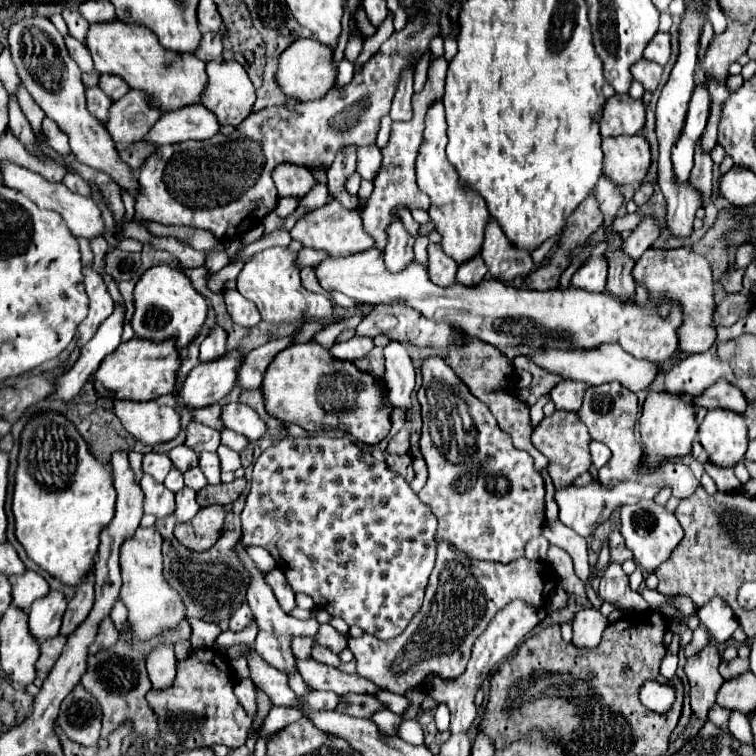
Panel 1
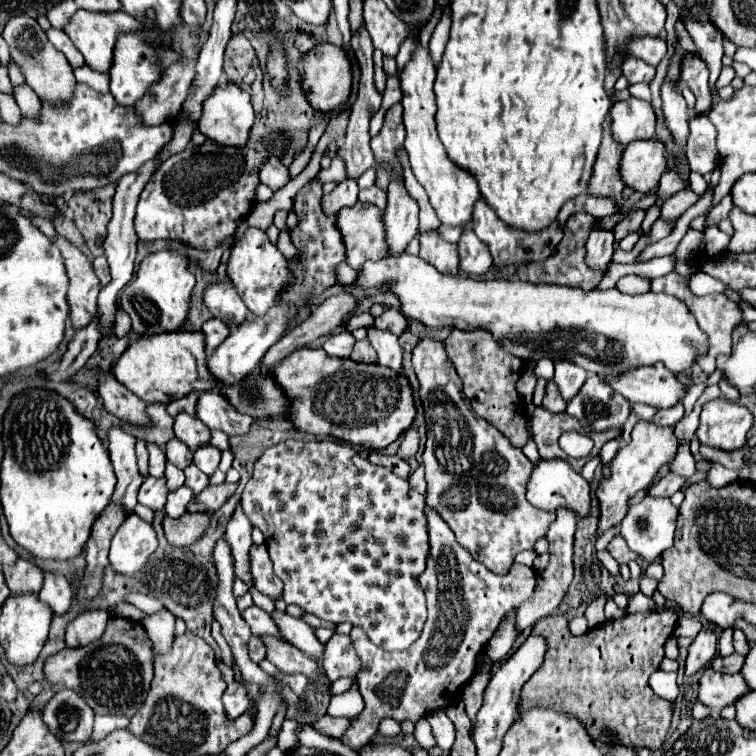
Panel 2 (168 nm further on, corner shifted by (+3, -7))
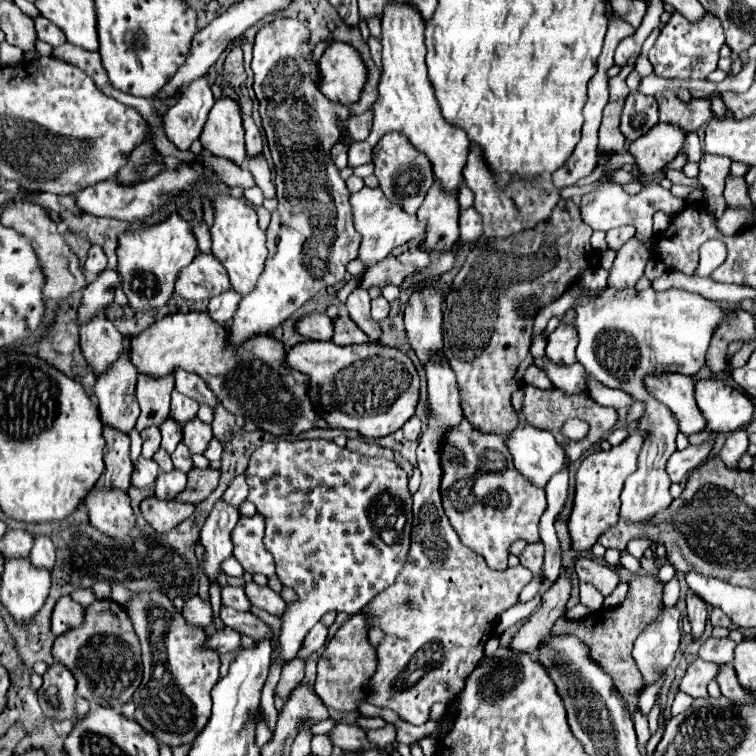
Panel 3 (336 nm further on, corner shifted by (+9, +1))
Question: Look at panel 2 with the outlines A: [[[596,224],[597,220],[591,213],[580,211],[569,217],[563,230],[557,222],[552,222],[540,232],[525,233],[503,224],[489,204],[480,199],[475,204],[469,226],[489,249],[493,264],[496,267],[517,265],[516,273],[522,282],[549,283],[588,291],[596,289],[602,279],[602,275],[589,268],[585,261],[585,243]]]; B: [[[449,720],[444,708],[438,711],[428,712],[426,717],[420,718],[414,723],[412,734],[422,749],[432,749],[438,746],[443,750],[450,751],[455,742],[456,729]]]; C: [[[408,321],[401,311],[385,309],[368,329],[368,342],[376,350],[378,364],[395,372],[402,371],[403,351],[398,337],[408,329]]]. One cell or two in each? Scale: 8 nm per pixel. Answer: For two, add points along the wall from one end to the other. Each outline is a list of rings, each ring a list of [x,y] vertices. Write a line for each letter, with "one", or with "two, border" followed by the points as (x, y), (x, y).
A: two, border (562, 230), (562, 238), (550, 255), (540, 261), (526, 262), (517, 266)
B: two, border (426, 717), (431, 731), (436, 744)
C: two, border (372, 327), (390, 331), (397, 337)

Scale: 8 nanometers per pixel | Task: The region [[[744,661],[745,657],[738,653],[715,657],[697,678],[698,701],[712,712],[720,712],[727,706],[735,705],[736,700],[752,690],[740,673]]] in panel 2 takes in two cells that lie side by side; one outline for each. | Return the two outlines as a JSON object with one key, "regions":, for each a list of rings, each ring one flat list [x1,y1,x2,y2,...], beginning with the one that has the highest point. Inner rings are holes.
{"regions":[[[734,653,731,656,721,656,718,655,710,663,710,667,713,667,719,673,722,674,738,674,741,671,745,657,741,654]],[[710,666,699,674,697,681,698,701,708,706,712,712,720,712,727,706,735,705,736,700,752,690,741,673,722,674]]]}

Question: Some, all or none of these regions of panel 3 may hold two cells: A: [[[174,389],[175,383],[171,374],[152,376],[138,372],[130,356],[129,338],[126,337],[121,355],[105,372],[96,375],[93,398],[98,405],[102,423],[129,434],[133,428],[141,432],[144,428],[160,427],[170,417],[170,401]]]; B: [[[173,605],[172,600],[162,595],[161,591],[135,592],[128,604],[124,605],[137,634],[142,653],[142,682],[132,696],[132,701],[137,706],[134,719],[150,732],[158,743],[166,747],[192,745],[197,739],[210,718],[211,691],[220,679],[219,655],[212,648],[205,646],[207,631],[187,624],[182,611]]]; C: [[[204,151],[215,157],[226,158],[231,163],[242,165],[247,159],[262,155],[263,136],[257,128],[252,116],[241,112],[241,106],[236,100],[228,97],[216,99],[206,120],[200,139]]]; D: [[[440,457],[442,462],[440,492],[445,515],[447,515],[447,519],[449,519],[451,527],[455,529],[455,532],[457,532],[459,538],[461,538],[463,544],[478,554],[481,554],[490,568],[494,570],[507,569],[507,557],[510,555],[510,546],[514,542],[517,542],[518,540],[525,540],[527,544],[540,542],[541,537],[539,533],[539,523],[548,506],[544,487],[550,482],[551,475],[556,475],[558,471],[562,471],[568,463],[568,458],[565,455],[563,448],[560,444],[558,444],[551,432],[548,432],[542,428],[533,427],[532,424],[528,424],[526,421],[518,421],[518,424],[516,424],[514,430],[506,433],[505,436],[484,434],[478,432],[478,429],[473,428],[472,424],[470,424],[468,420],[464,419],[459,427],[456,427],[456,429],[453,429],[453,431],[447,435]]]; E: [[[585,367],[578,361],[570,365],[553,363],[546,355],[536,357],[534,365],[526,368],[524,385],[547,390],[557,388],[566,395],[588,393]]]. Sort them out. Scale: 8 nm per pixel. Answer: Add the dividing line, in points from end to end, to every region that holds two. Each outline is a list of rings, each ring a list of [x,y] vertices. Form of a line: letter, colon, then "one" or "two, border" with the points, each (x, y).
A: two, border (139, 373), (136, 377), (135, 385), (135, 396), (139, 409), (134, 423), (135, 427)
B: one
C: two, border (242, 113), (243, 143), (245, 155), (248, 158)
D: two, border (505, 436), (504, 444), (512, 458), (514, 467), (535, 486), (543, 487)
E: two, border (534, 365), (537, 365), (544, 372), (554, 387)

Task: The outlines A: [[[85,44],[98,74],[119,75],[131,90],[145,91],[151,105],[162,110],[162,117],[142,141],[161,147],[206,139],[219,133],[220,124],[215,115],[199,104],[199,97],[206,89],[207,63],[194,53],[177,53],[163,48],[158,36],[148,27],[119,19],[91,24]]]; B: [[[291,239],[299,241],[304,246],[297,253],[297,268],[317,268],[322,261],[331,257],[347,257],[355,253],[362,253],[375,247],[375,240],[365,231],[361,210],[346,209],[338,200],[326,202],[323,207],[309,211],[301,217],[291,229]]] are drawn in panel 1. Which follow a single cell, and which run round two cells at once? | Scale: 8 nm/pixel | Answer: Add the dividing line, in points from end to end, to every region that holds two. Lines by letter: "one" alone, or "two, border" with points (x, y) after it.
A: two, border (198, 103), (195, 102), (162, 113)
B: two, border (304, 248), (322, 249), (330, 255)

